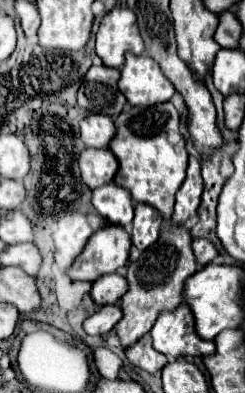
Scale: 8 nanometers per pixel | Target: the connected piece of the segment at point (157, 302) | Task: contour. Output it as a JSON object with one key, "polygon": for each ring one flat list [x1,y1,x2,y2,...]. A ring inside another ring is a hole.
{"polygon":[[188,142,186,148,188,148,188,154,190,154,188,176,186,176,184,184,180,186,180,190,176,192,174,214,170,218,170,224,166,224,162,228,162,234,156,240,156,244,150,246,136,262,128,264,128,276,126,276,126,280,128,280,128,292,120,300,124,316,116,324,116,332,120,336,122,348,126,348,126,358,130,360,130,364,136,366,136,368,142,368,142,370,146,370,150,374,160,372,168,364,168,358,152,348,152,338,146,332,152,328,152,324,154,324,154,320,158,318,160,312,164,312,164,310,172,312,172,310,178,308,178,304,182,300,184,280,188,276,192,276,198,270,198,266,202,268,202,266,210,264,218,256,218,252,212,246,212,242,208,242,208,240,194,240,192,242,188,230,184,228,184,224,190,218,196,216,196,210,200,206,200,194,202,194,200,156,198,156,198,152,194,148,190,148,190,142],[190,244,192,244,192,248,190,248],[192,250,194,250,194,254,192,254],[196,262,198,262,198,266,196,266]]}

